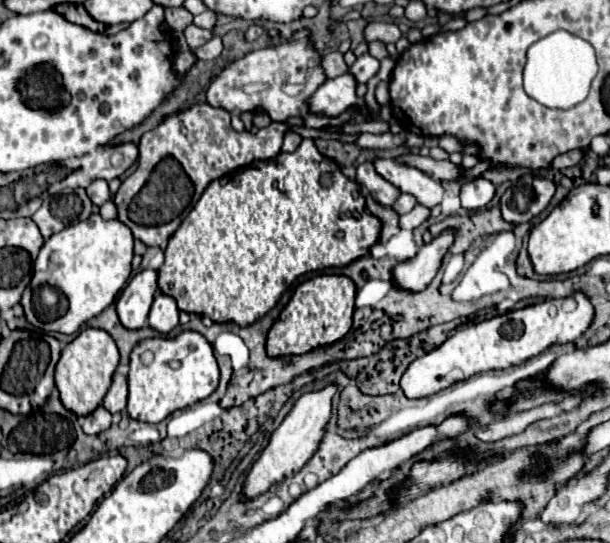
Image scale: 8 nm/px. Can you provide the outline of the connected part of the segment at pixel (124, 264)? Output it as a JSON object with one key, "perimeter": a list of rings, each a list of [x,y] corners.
{"perimeter":[[[92,215],[88,221],[70,225],[68,229],[54,233],[44,243],[34,263],[34,281],[48,283],[56,287],[60,293],[64,293],[64,297],[68,299],[68,311],[56,321],[50,323],[40,321],[32,307],[33,289],[28,285],[20,301],[26,319],[36,329],[42,329],[40,331],[45,333],[66,333],[66,335],[76,333],[80,325],[100,315],[114,301],[118,291],[126,285],[132,273],[130,265],[132,255],[134,255],[132,231],[118,219],[104,221],[100,215]]]}

